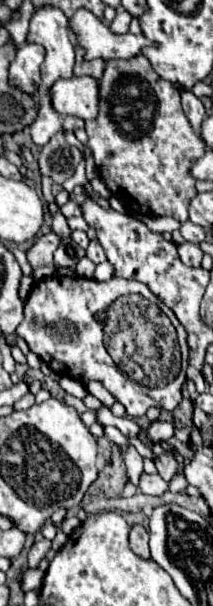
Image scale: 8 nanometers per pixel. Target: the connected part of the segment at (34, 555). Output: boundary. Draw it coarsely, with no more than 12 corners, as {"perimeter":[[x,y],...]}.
{"perimeter":[[45,538],[28,552],[28,566],[38,566],[52,542]]}

